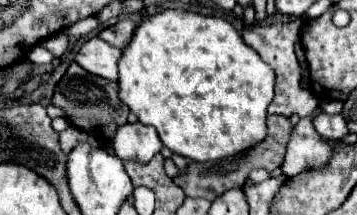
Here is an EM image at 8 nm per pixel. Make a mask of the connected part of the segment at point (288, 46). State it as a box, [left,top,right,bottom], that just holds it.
[244,20,318,118]

